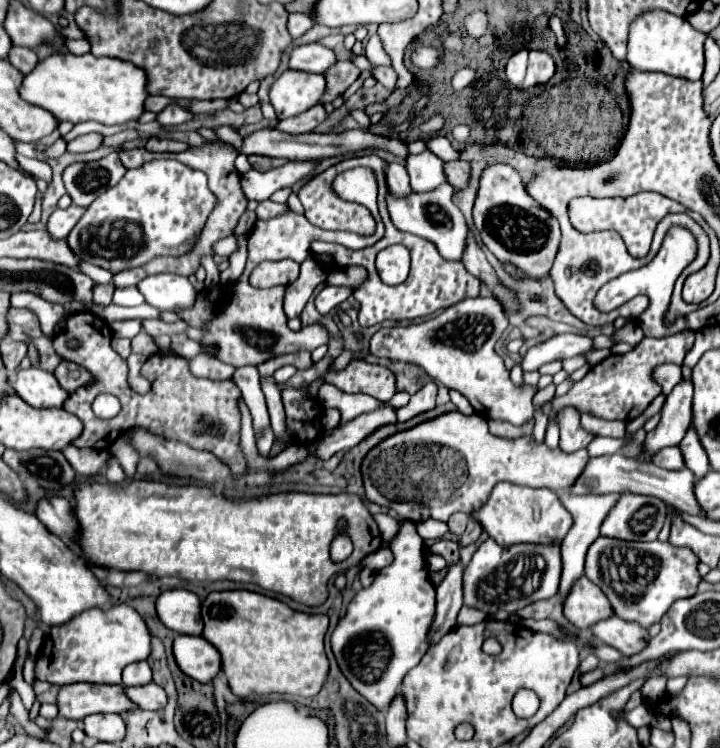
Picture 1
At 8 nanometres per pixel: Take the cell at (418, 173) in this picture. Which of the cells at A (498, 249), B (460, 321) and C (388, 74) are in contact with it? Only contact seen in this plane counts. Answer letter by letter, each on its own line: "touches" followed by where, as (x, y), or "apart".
A: apart
B: apart
C: apart

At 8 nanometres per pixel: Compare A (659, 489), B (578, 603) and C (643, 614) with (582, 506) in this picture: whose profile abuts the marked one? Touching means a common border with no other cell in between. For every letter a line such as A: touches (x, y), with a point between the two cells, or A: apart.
A: touches (592, 494)
B: touches (571, 587)
C: touches (586, 553)

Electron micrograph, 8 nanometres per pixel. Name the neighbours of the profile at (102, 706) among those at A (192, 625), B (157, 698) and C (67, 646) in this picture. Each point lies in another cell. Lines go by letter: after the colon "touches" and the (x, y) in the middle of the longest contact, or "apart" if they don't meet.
A: apart
B: touches (130, 698)
C: touches (91, 682)

